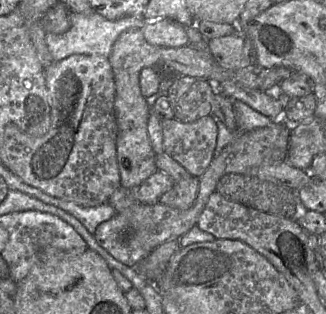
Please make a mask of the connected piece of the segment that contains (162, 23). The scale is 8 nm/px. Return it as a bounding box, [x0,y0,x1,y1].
[142,18,188,47]

